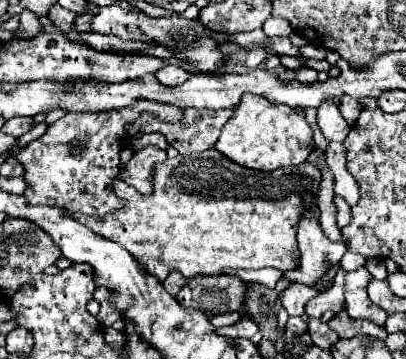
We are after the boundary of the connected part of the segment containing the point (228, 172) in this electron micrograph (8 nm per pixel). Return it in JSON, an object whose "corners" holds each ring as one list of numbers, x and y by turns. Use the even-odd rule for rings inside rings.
{"corners":[[209,149,209,151,203,151,203,153,193,153,193,155,177,155,175,159,167,159,167,161,161,161,159,165,155,165,155,171,153,171,153,193,151,195,141,195,137,189,131,189,131,185,125,185,121,179,115,179,115,195,119,199,125,201,123,209,117,209,115,213,107,213,107,217,81,217,81,215,73,215,73,213,67,213,69,217,79,217,81,223,85,223,87,219,87,227,91,231,95,231,97,235,109,239,109,241,115,241,119,245,123,245,151,275,155,275,159,281,163,281,171,269,179,269,187,279,195,277,195,275,217,275,221,269,261,269,261,267,275,267,279,271,289,271,289,269,295,269,295,257,299,255,297,253,297,221,299,221,299,215,303,213,307,201,311,201,315,195,317,195,317,189,319,189,319,169,309,165,309,163,303,163,295,169,287,167,287,169,277,169,273,173,261,173,261,171,253,171,253,169,247,169,247,167,241,167,241,165,235,165,233,161,227,161,227,157,223,157,217,149]]}

